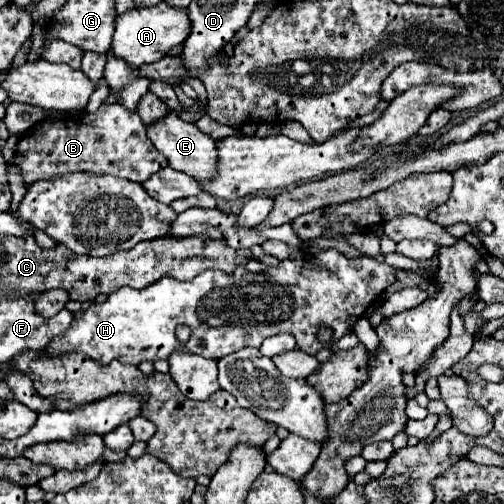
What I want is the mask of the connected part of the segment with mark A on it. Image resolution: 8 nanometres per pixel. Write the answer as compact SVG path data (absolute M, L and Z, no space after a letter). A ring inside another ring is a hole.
M159 2L155 6L129 10L127 14L119 16L115 24L111 50L117 58L123 58L127 64L133 64L135 68L139 68L141 64L151 64L155 60L165 58L171 48L187 40L189 32L191 32L191 20L189 20L187 8L179 10L169 6L167 2Z

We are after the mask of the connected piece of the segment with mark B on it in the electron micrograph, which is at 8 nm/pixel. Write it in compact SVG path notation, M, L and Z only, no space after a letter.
M101 104L95 114L83 114L79 118L59 118L43 120L25 132L19 142L15 156L9 164L19 166L19 174L25 186L39 180L61 178L71 172L89 174L111 174L117 178L143 182L161 168L167 160L149 144L145 124L141 118L121 104Z

